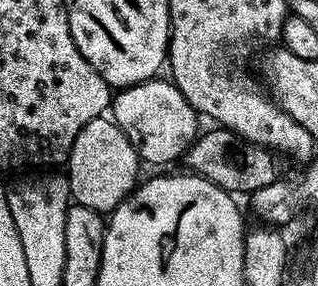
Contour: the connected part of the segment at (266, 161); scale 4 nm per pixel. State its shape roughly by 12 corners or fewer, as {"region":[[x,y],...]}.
{"region":[[220,126],[183,157],[230,194],[282,179],[278,153]]}

